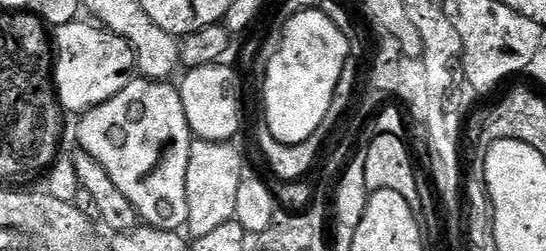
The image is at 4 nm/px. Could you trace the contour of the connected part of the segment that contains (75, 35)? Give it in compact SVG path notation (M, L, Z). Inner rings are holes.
M82 21L62 24L54 30L56 97L65 111L83 112L110 100L110 96L118 96L137 73L136 57L126 40L91 21Z

